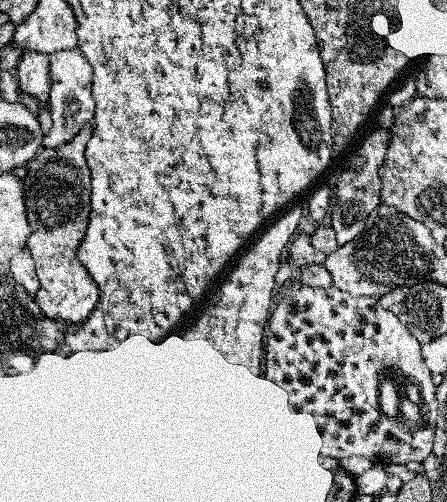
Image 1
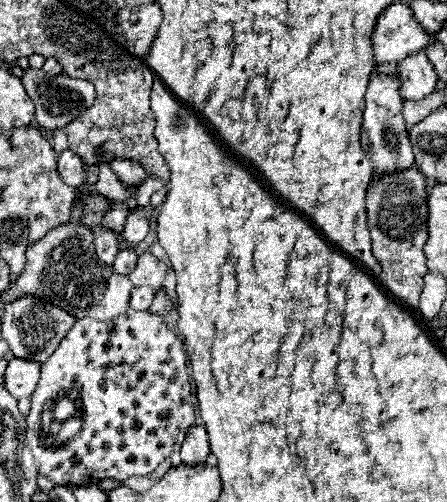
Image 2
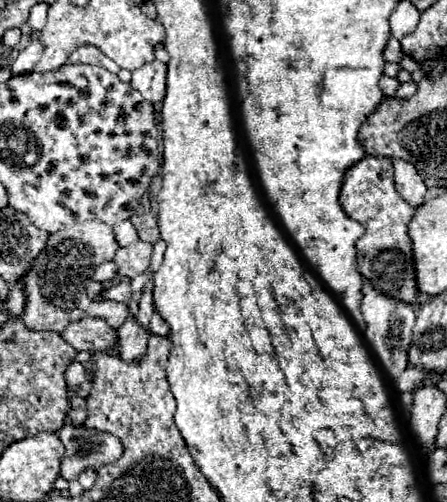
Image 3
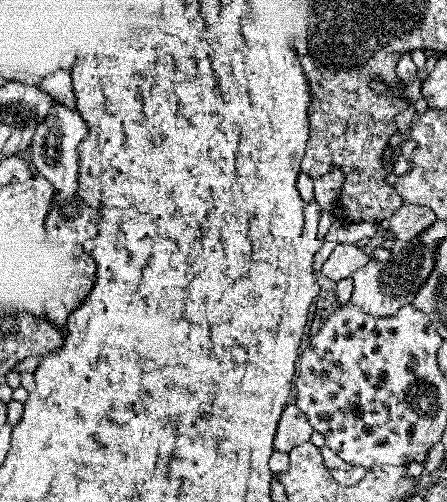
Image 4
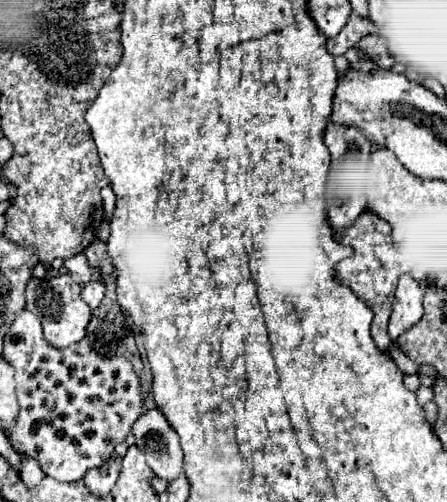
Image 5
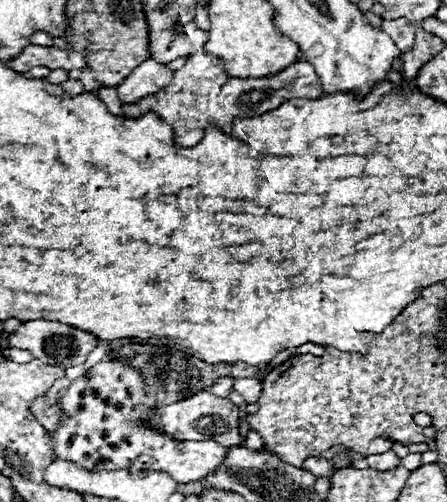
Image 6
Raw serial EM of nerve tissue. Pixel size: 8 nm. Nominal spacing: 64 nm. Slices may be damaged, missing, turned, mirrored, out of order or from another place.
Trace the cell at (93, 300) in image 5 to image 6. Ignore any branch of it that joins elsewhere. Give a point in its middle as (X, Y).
(222, 388)

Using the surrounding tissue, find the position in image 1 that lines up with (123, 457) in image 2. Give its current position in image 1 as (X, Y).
(342, 436)

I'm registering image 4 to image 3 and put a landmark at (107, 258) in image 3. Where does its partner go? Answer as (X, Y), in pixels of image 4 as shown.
(364, 269)

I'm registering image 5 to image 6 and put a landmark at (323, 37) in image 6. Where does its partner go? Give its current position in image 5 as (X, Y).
(384, 119)

